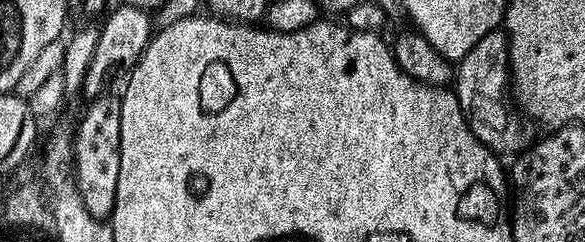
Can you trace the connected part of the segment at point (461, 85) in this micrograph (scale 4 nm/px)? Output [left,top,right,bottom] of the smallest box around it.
[452,31,532,156]

